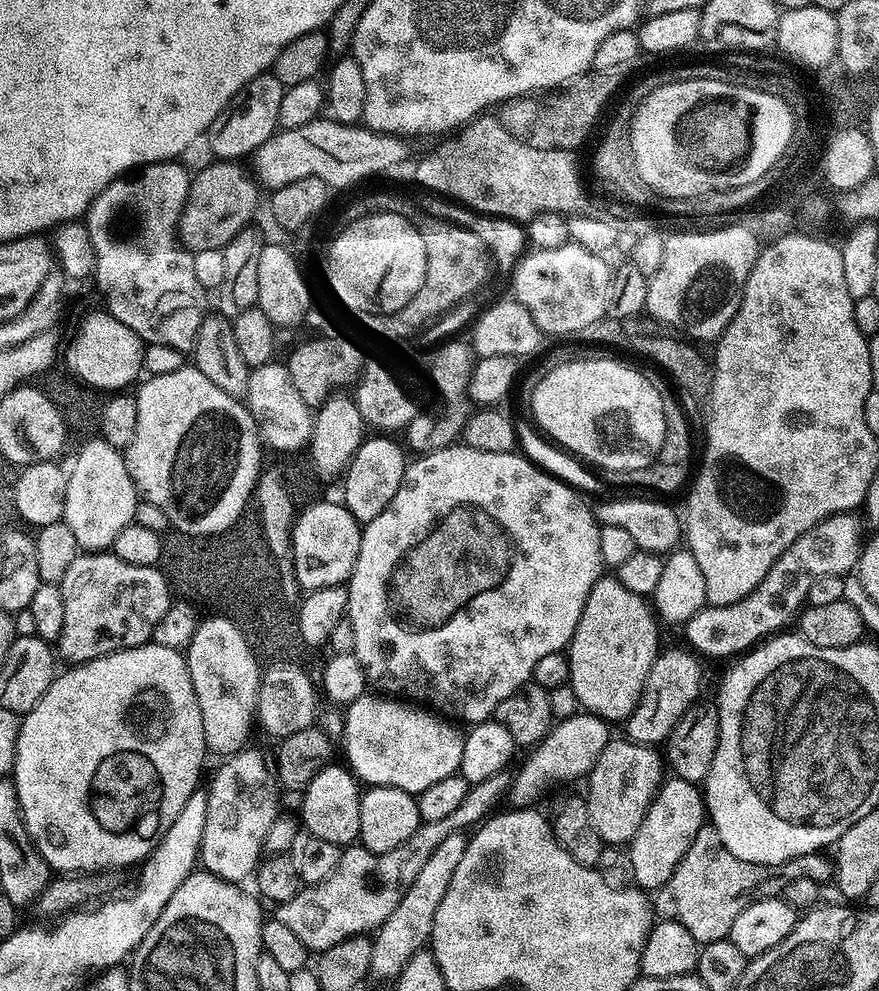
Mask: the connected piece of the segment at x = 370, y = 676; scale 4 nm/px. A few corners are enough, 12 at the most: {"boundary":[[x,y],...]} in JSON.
{"boundary":[[417,455],[346,585],[377,693],[471,726],[602,576],[579,491]]}

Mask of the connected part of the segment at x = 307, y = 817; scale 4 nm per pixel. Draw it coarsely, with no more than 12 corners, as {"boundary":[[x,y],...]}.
{"boundary":[[329,762],[303,788],[307,835],[360,839],[361,785]]}

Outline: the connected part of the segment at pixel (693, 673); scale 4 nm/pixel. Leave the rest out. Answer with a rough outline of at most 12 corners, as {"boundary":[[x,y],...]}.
{"boundary":[[667,648],[626,721],[627,739],[663,745],[701,699],[691,651]]}

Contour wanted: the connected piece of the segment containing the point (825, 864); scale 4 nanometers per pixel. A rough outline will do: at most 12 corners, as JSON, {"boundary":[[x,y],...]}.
{"boundary":[[716,828],[694,834],[654,912],[727,940],[746,906],[786,882],[834,876],[811,852],[785,864],[742,862]]}

